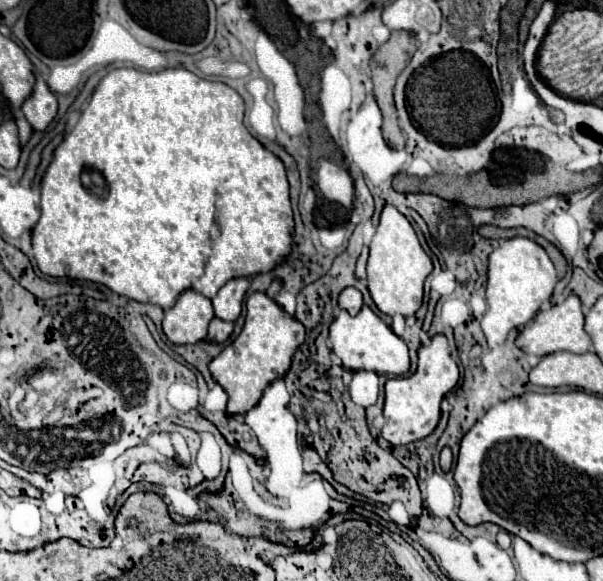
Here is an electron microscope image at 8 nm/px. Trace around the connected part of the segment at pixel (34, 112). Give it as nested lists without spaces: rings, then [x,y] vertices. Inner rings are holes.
[[[35,73],[35,75],[37,75],[35,89],[33,89],[31,97],[23,103],[21,109],[33,131],[45,131],[47,125],[57,115],[57,97],[49,91],[49,87],[41,79],[41,75],[39,73]]]

